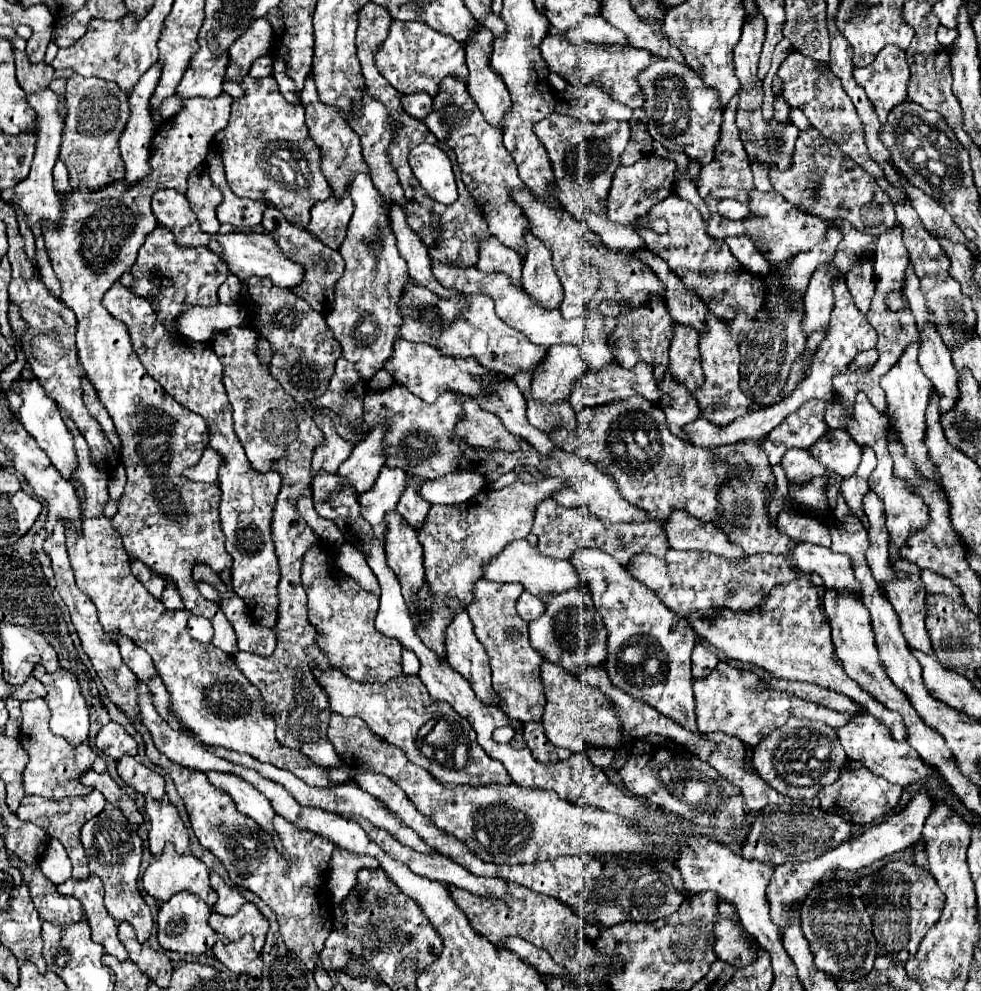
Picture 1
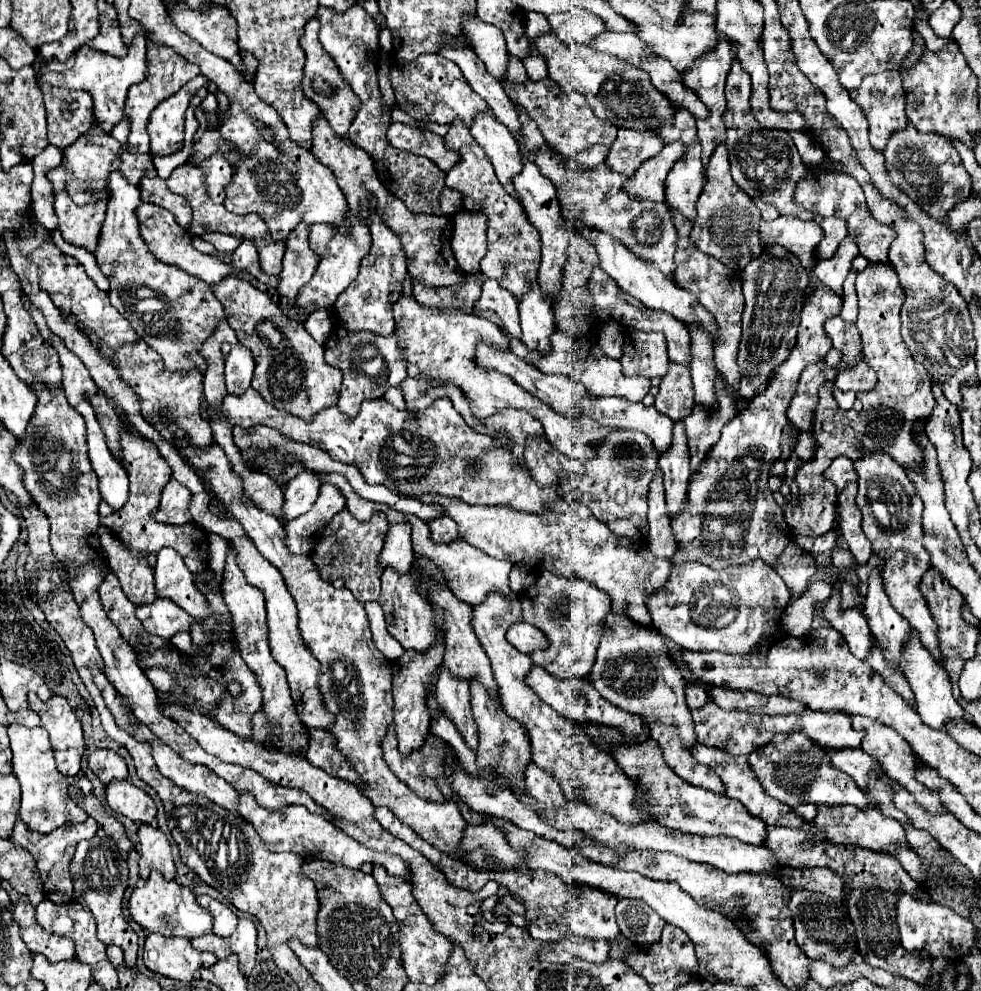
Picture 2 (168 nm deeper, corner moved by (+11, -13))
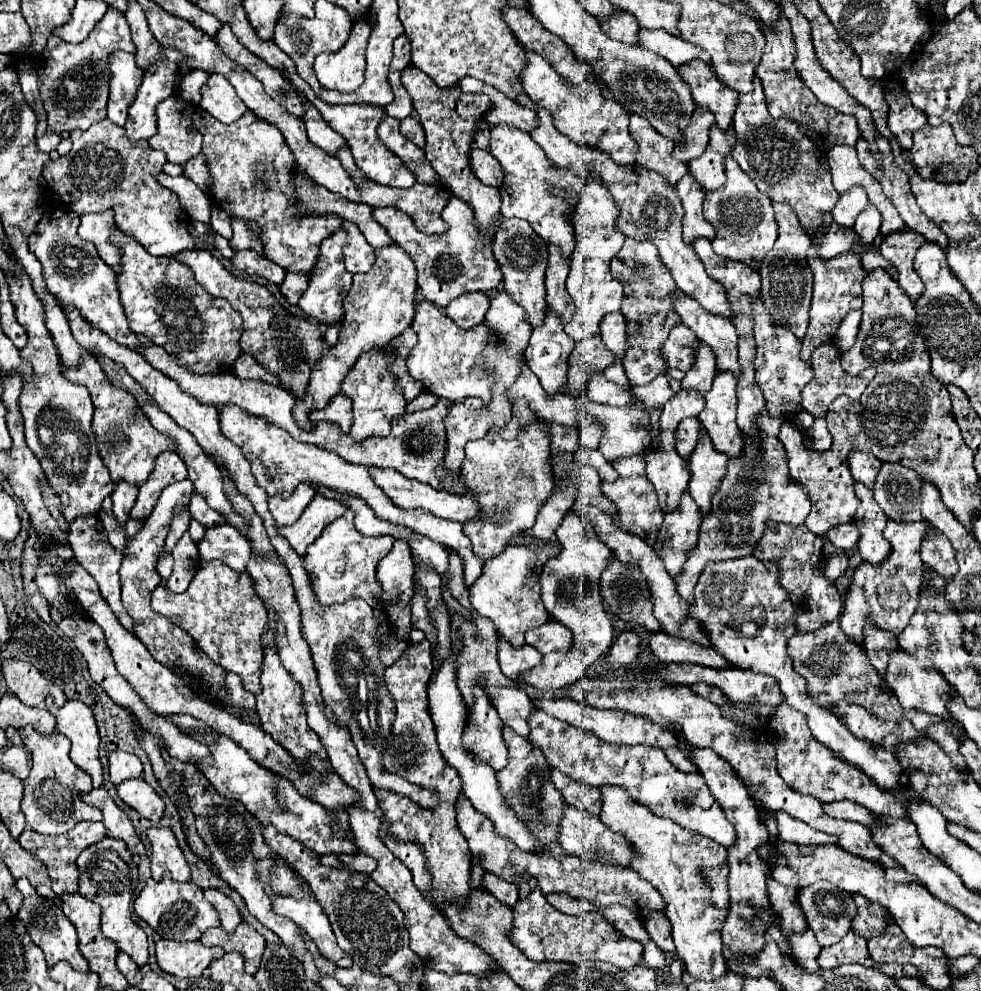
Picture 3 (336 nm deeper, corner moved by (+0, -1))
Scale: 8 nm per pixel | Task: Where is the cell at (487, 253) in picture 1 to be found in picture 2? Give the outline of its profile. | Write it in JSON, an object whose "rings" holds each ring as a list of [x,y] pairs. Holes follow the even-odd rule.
{"rings":[[[486,280],[482,286],[482,298],[478,300],[478,310],[492,310],[504,330],[512,336],[512,338],[520,338],[520,322],[518,322],[518,302],[516,298],[512,298],[512,294],[504,288],[500,288],[500,284],[496,280]]]}

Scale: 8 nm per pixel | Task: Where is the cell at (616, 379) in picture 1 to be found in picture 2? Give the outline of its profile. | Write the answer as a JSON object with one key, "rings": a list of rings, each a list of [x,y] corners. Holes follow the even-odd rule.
{"rings":[[[594,398],[594,400],[582,400],[572,416],[590,416],[590,418],[598,420],[600,424],[608,424],[608,426],[616,426],[616,428],[620,426],[620,428],[628,428],[628,430],[640,430],[640,432],[648,434],[648,438],[652,440],[652,444],[658,450],[658,454],[664,454],[672,446],[674,422],[668,416],[660,414],[654,406],[646,408],[642,402],[628,402],[624,398]]]}

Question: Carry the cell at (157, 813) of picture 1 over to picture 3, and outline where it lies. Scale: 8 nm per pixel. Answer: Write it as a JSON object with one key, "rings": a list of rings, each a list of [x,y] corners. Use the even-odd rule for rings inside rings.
{"rings":[[[149,828],[147,838],[151,842],[153,878],[157,880],[165,872],[169,872],[171,878],[177,882],[189,880],[189,864],[181,852],[171,828]]]}

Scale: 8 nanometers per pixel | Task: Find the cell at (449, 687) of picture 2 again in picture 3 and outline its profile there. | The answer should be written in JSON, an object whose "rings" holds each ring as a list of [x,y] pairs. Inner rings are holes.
{"rings":[[[473,686],[473,694],[475,702],[469,706],[467,720],[467,746],[471,746],[479,758],[487,758],[493,770],[501,770],[507,764],[507,746],[501,738],[503,722],[479,686]]]}

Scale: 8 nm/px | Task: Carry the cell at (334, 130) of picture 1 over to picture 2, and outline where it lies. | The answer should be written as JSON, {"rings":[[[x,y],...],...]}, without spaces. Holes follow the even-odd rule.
{"rings":[[[352,214],[348,218],[348,222],[350,222],[350,228],[352,228],[348,236],[342,236],[340,232],[336,232],[328,224],[314,224],[310,228],[308,242],[310,242],[312,250],[320,256],[320,262],[318,262],[318,268],[316,268],[312,280],[304,288],[300,288],[300,294],[296,296],[296,306],[304,310],[302,312],[304,320],[316,310],[330,310],[334,306],[338,294],[344,292],[348,288],[348,284],[356,278],[358,268],[360,268],[360,260],[370,250],[370,230],[368,230],[368,226],[362,220],[356,220]]]}

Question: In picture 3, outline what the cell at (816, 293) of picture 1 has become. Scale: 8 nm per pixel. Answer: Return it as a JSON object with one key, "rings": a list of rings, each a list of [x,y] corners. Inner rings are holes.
{"rings":[[[867,206],[859,216],[857,216],[857,222],[853,226],[855,234],[859,234],[859,240],[857,240],[857,250],[853,252],[863,252],[871,246],[871,242],[875,240],[875,236],[879,234],[879,226],[881,226],[881,216],[879,212],[875,210],[875,206]]]}

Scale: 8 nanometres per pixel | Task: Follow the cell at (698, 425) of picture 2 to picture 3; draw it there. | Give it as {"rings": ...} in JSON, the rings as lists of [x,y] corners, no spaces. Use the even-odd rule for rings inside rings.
{"rings":[[[707,430],[701,432],[697,446],[693,454],[689,456],[691,462],[691,482],[689,482],[689,492],[697,506],[701,508],[701,514],[707,514],[711,508],[711,494],[723,480],[723,474],[727,472],[727,454],[719,452],[713,448],[711,438]]]}

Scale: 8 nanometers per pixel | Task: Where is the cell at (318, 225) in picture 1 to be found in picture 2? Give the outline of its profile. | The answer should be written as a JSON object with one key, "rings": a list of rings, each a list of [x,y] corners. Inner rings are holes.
{"rings":[[[298,224],[292,234],[286,238],[284,270],[280,272],[278,292],[288,300],[294,300],[298,290],[314,276],[320,258],[308,246],[308,226]]]}

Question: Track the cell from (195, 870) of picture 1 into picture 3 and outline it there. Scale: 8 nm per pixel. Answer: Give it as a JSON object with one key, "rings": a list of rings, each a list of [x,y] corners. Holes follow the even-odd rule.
{"rings":[[[165,874],[159,882],[147,880],[147,886],[135,900],[135,912],[161,936],[179,942],[199,940],[203,930],[211,926],[219,926],[217,910],[205,900],[203,890],[193,882],[175,882],[169,874]]]}

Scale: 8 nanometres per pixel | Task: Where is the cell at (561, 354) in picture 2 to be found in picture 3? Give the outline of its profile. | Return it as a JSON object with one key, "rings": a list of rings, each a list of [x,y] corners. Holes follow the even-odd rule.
{"rings":[[[661,374],[649,384],[633,386],[633,394],[639,400],[643,400],[647,408],[655,408],[655,406],[665,406],[667,398],[671,398],[675,392],[669,388],[669,378],[665,374]]]}

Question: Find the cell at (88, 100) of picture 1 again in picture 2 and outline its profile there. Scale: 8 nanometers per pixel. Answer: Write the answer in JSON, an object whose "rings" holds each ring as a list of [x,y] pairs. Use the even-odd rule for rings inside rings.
{"rings":[[[62,166],[52,168],[48,172],[48,180],[54,184],[56,192],[54,206],[58,216],[58,230],[62,232],[62,238],[66,238],[66,242],[86,248],[88,252],[94,252],[106,214],[106,200],[76,206],[64,192],[66,178],[70,178],[70,172],[64,170]]]}

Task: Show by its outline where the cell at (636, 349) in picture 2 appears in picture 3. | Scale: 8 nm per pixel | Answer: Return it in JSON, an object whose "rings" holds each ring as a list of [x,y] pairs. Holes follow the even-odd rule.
{"rings":[[[683,324],[673,326],[669,332],[669,338],[661,346],[661,356],[665,358],[667,366],[687,372],[693,364],[695,342],[697,342],[697,338],[695,338],[695,334],[691,334],[691,330],[687,330],[687,326],[683,326]]]}

